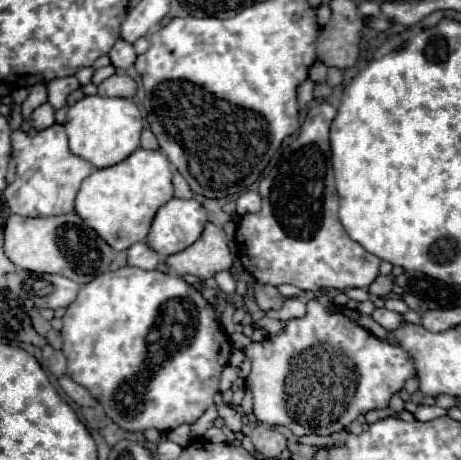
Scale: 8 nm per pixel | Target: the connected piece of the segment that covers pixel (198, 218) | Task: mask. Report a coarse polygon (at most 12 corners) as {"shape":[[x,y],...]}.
{"shape":[[173,197],[145,243],[169,257],[201,237],[201,203]]}

